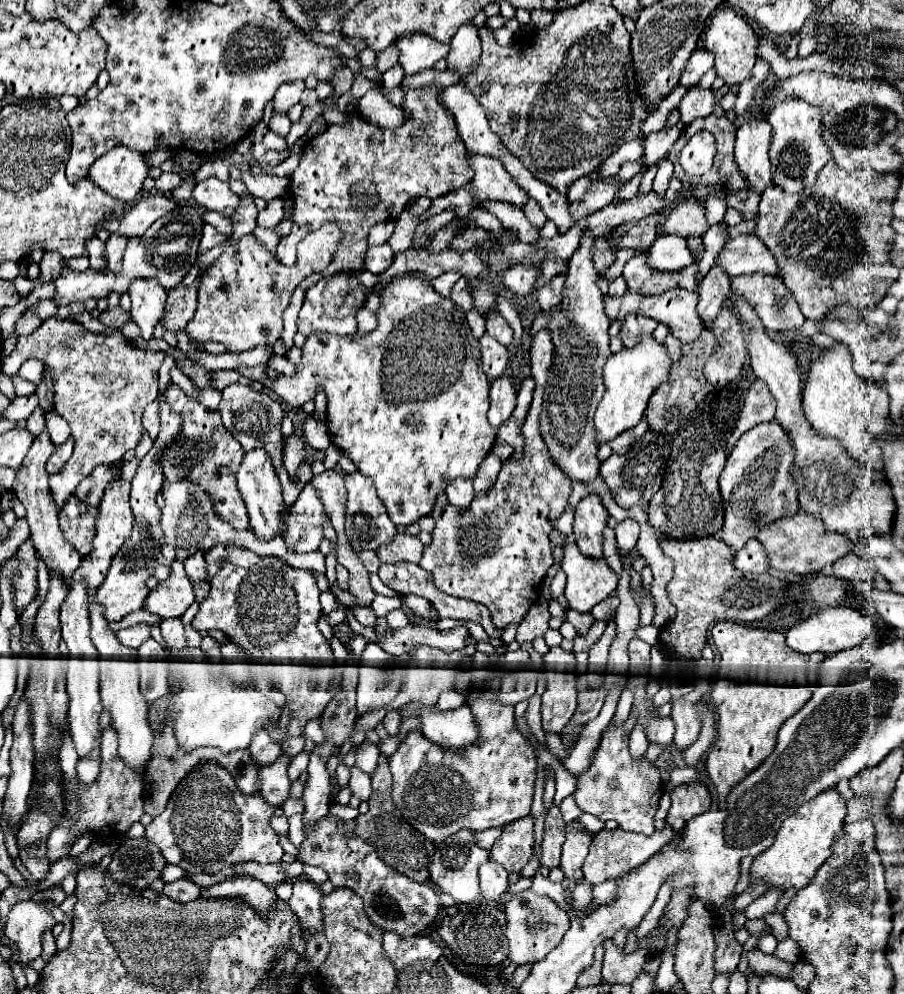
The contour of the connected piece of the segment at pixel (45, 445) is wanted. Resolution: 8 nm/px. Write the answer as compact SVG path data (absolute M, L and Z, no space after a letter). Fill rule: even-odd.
M44 431L42 435L38 435L30 447L30 451L26 453L24 461L22 461L22 467L16 471L16 485L12 487L14 495L22 501L22 505L26 507L28 515L28 523L30 523L30 539L36 547L36 551L40 553L40 557L44 559L44 563L48 565L50 571L56 571L58 575L62 575L64 581L70 583L70 577L74 575L74 569L78 569L82 557L78 555L78 551L62 537L62 531L58 527L58 509L56 509L56 503L52 501L52 495L50 495L50 487L48 487L48 473L44 469L48 457L52 455L54 451L54 443L50 441L48 433Z

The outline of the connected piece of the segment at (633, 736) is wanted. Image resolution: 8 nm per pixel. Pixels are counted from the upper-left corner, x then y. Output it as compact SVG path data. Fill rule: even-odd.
M636 725L634 731L630 733L630 755L636 759L642 759L644 753L648 749L648 741L646 741L646 735L644 735L644 725Z

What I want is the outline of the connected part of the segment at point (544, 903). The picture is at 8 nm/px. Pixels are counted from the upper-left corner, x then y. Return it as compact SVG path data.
M530 889L512 895L512 899L506 903L506 919L508 919L506 935L510 941L508 959L512 959L516 965L536 963L542 957L546 957L546 953L550 953L554 947L558 947L564 933L570 929L568 913L564 909L560 909L552 899L540 897L540 895L532 893Z

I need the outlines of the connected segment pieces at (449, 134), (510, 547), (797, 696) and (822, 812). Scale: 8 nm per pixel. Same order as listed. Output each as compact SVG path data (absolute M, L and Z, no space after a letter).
M436 85L408 89L404 113L406 123L396 129L376 127L360 115L350 113L348 123L328 125L324 133L306 143L300 165L290 177L294 227L278 245L280 263L294 263L296 245L302 237L332 217L342 225L346 237L342 247L338 247L338 257L326 273L358 273L364 269L366 239L372 225L388 221L392 209L404 211L412 199L436 199L470 181L474 173L470 173L466 161L466 147L458 135L454 115L442 105L440 89Z
M540 329L532 337L530 347L530 367L532 377L536 379L536 391L522 427L526 437L524 457L504 461L494 487L476 495L468 509L448 505L432 531L434 541L426 547L420 561L420 565L432 573L434 585L440 591L486 605L496 629L504 629L510 623L520 625L530 605L536 601L538 587L554 563L548 535L554 529L556 519L564 513L570 497L570 479L552 463L540 435L542 385L546 383L552 355L554 345L550 335Z
M718 679L714 683L710 703L716 713L718 735L710 747L706 771L716 787L718 805L726 805L726 795L732 791L732 787L772 753L780 725L812 697L812 691L814 685L738 685L726 679Z
M828 789L826 793L820 793L814 801L802 805L802 809L798 809L794 817L788 817L780 825L780 831L770 849L754 857L752 883L756 879L764 879L768 887L778 887L782 891L806 887L814 879L818 867L830 857L834 837L842 831L844 815L846 803L840 799L836 789Z

